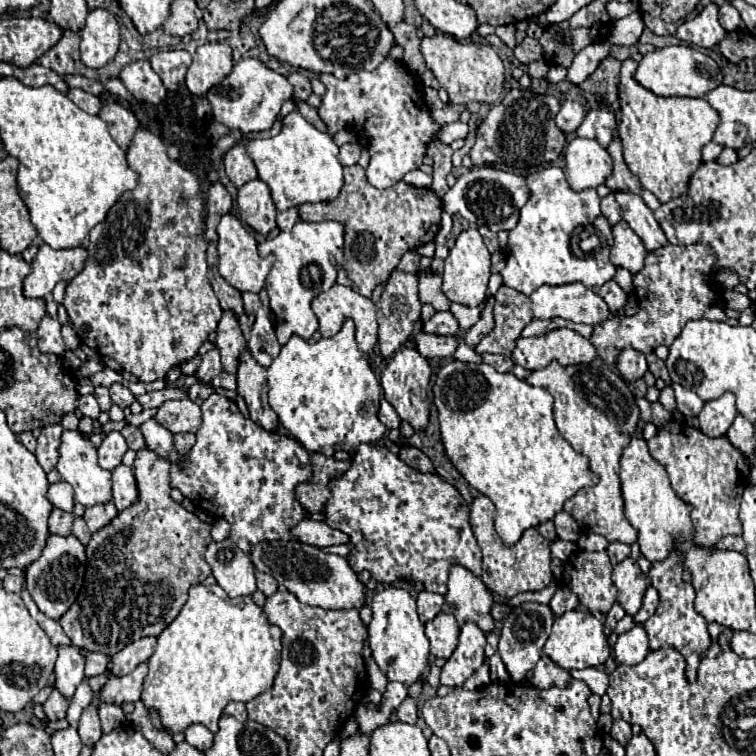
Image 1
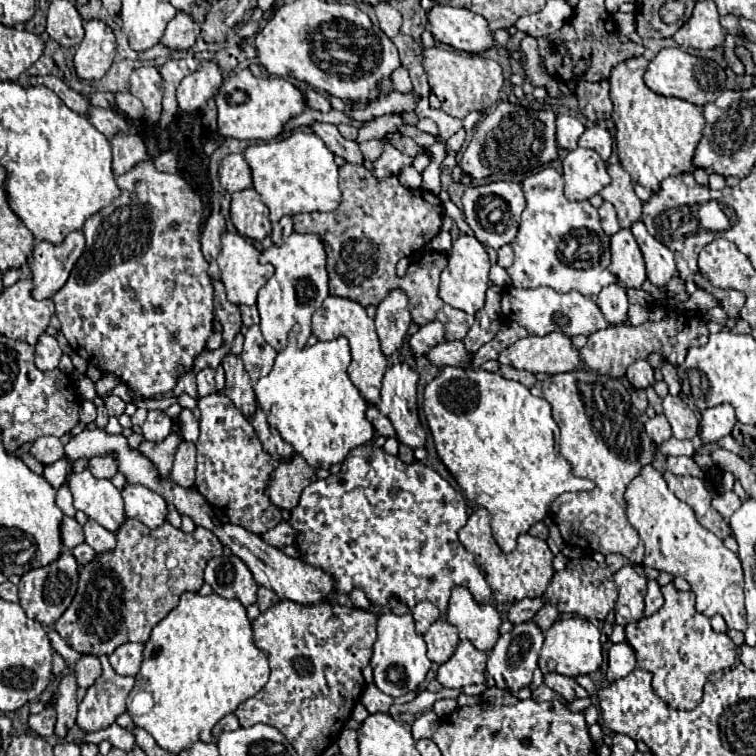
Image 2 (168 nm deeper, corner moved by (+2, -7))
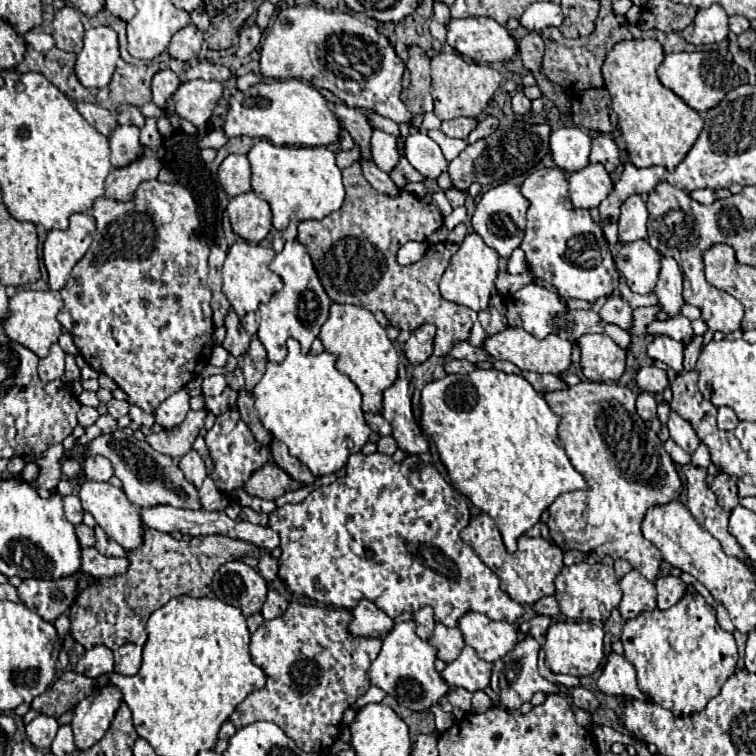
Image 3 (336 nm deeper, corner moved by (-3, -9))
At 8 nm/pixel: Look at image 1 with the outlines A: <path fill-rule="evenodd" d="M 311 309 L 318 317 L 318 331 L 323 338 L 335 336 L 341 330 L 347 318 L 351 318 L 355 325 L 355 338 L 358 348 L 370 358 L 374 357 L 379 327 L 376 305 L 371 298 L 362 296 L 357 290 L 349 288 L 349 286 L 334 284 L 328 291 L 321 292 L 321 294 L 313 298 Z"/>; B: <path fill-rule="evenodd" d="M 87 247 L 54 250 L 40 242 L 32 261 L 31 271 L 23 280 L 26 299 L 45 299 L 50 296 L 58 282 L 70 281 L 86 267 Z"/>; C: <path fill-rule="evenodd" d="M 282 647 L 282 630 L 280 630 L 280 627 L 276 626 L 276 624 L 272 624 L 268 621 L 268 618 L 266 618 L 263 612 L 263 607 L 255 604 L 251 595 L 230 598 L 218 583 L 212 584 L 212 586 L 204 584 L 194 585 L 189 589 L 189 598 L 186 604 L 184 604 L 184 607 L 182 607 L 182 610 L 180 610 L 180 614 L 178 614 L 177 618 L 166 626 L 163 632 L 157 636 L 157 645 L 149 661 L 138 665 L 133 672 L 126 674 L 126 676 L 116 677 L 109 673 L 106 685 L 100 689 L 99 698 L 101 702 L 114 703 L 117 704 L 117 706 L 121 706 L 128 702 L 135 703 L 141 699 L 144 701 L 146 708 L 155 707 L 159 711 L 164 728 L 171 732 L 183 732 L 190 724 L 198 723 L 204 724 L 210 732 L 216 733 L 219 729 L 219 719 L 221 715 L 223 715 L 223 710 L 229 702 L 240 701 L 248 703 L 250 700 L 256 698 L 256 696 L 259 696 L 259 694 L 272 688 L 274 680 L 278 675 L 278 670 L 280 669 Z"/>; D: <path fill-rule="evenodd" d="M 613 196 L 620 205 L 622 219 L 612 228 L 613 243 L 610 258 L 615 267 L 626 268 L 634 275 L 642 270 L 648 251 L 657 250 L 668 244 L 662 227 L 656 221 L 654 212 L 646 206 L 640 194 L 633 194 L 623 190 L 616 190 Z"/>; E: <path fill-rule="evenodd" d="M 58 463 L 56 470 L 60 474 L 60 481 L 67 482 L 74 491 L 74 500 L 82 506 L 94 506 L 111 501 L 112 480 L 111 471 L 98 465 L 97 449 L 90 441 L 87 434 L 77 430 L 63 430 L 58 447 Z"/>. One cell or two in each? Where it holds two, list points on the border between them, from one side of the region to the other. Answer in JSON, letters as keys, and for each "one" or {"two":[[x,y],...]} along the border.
{"A":"one","B":"one","C":{"two":[[149,661],[148,671],[143,679],[141,698]]},"D":{"two":[[623,218],[636,234],[648,250]]},"E":"one"}

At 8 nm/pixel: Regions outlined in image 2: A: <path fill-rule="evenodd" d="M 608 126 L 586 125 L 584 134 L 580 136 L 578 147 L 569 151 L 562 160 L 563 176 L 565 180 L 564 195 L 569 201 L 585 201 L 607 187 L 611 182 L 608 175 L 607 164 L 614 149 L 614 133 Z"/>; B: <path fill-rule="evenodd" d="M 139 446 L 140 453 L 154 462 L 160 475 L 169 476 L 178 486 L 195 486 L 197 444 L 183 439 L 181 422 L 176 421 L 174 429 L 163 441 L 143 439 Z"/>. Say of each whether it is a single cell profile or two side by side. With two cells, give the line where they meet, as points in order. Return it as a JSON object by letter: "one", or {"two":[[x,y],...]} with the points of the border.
{"A":{"two":[[578,146],[591,148],[605,162]]},"B":{"two":[[185,440],[175,450],[169,475]]}}

